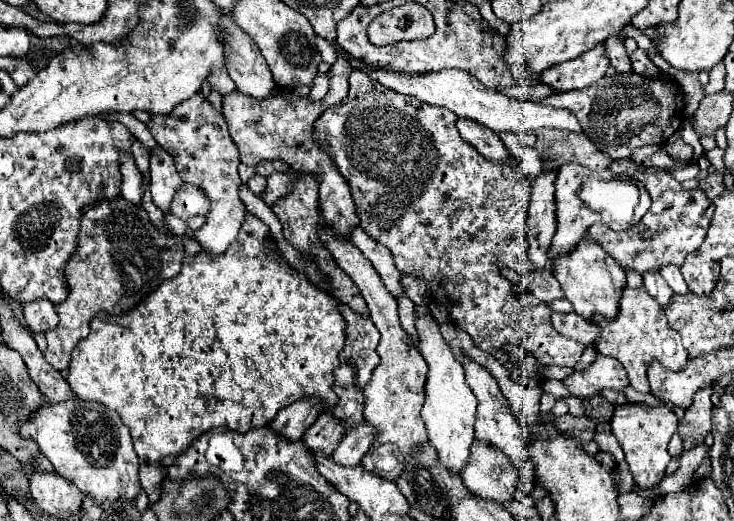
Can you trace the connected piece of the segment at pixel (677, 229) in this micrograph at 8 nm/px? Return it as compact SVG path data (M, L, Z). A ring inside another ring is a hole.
M619 160L619 174L628 177L642 175L641 181L648 191L652 204L650 211L640 219L640 223L628 231L612 231L610 227L592 225L586 237L594 239L610 253L618 265L624 269L636 269L638 273L644 271L658 271L664 265L682 265L686 255L696 251L708 231L714 203L700 191L700 189L682 189L682 185L662 169L646 168L636 165L631 160Z

